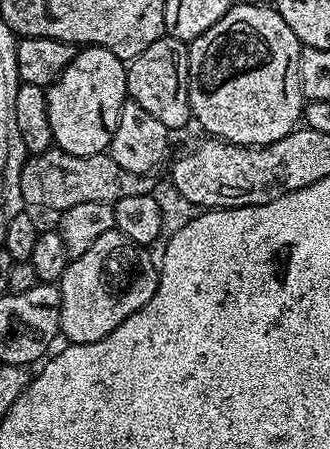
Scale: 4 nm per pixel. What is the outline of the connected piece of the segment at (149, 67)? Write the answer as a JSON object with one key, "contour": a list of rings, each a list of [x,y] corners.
{"contour":[[[163,34],[162,38],[152,41],[144,53],[135,59],[129,60],[126,69],[127,96],[140,109],[152,113],[160,125],[167,129],[182,127],[191,122],[190,102],[188,101],[188,57],[190,48],[183,40],[173,39],[172,36]]]}

